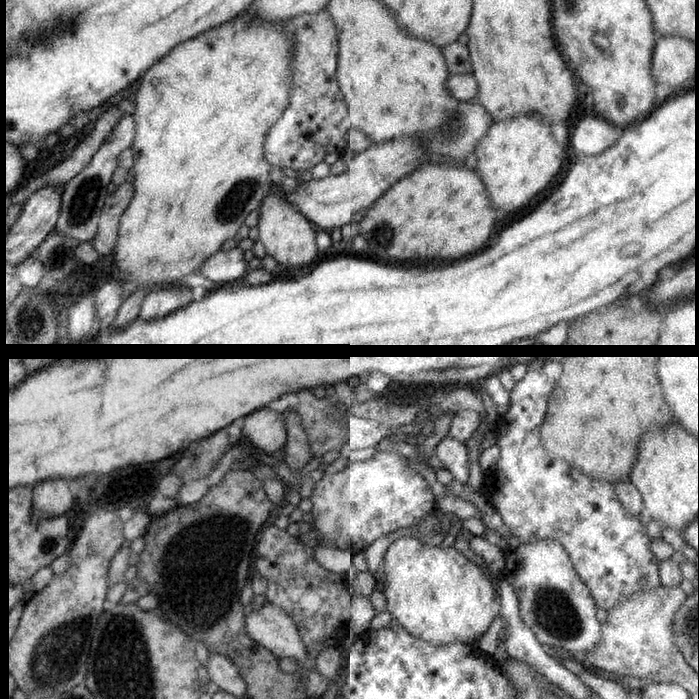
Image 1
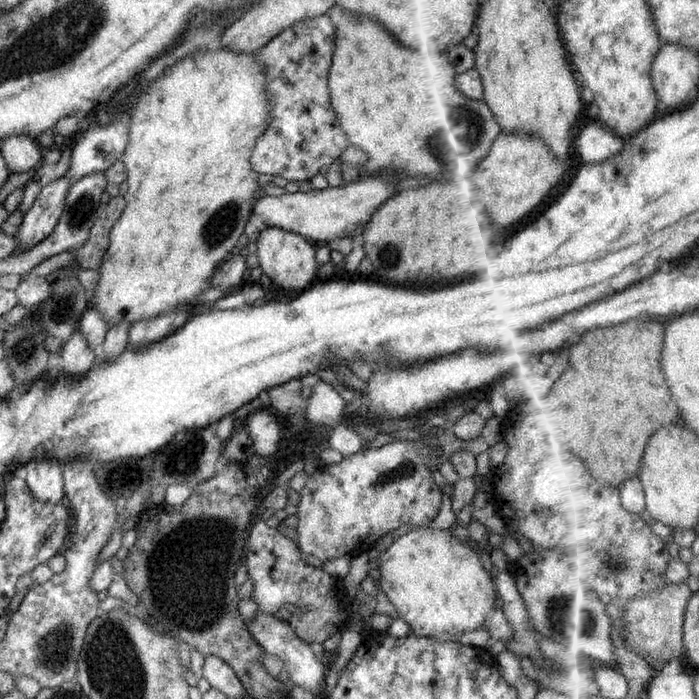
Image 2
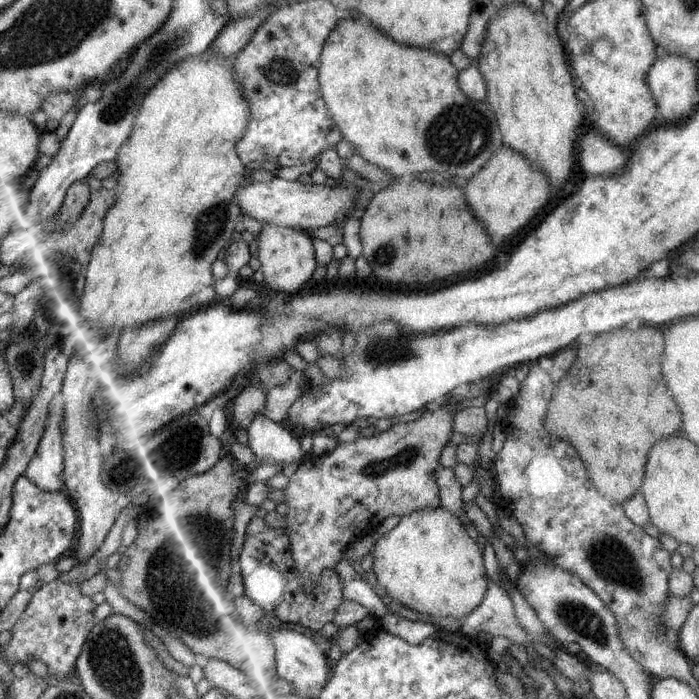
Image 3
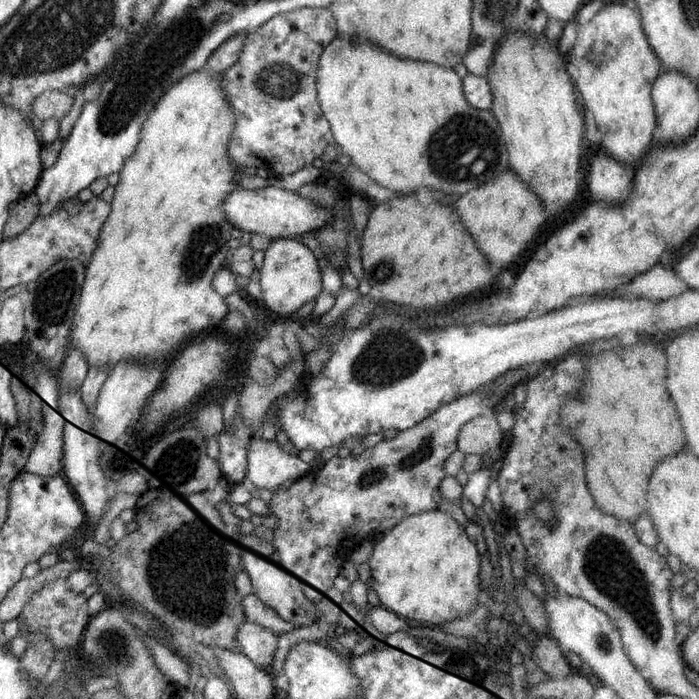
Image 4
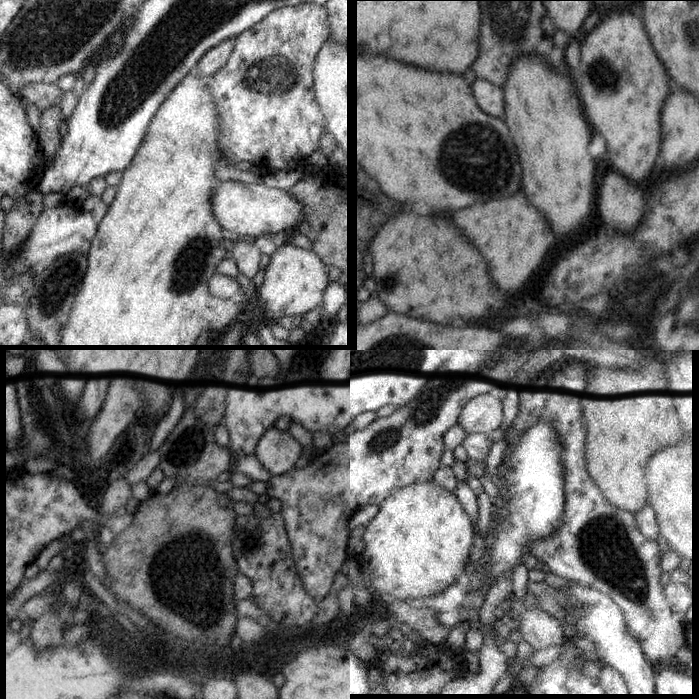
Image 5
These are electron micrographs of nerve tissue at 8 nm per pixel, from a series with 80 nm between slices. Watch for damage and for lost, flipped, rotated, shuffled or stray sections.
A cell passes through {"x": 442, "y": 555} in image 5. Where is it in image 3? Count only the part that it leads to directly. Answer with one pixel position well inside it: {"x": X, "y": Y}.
{"x": 428, "y": 562}

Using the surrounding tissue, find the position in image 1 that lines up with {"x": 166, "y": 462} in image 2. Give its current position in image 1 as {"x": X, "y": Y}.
{"x": 174, "y": 465}

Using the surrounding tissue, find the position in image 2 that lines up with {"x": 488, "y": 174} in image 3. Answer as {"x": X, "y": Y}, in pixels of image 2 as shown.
{"x": 489, "y": 173}

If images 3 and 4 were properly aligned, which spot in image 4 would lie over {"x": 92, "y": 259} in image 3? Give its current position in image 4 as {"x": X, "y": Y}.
{"x": 91, "y": 271}

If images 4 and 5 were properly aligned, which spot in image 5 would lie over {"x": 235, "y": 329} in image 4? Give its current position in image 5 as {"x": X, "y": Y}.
{"x": 236, "y": 330}

